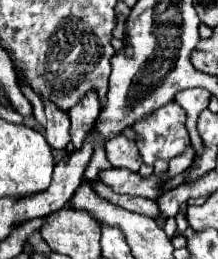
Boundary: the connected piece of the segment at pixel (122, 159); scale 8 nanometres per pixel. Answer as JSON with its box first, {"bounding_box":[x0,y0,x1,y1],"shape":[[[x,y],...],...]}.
{"bounding_box":[106,135,142,173],"shape":[[[120,135],[106,143],[106,157],[112,163],[112,167],[126,167],[134,173],[142,165],[140,151],[136,149],[136,143],[132,139],[128,139],[126,135]]]}

